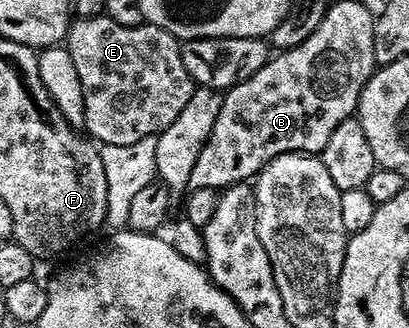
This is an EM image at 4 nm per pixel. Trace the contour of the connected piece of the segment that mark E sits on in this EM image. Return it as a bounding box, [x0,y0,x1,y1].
[66,16,194,146]

